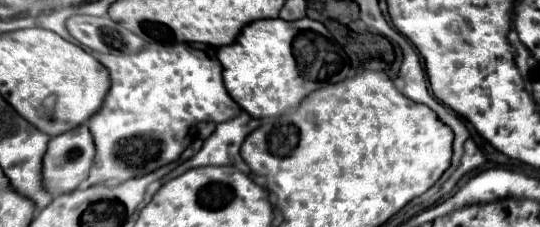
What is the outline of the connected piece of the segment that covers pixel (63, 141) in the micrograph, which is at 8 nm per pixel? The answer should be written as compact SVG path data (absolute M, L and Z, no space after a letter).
M81 124L73 130L67 130L59 136L53 136L47 144L47 154L43 158L45 188L53 194L71 192L71 190L79 188L79 184L89 176L89 170L93 166L93 156L95 156L95 146L93 146L93 138L91 138L87 124Z

